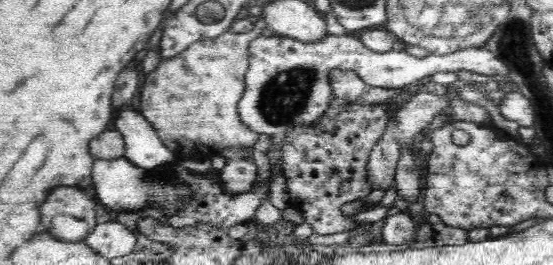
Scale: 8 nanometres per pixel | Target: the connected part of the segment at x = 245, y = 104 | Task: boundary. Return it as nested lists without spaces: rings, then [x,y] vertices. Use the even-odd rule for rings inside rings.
[[[262,34],[250,43],[246,91],[238,104],[238,113],[248,128],[257,134],[275,137],[287,128],[314,122],[328,109],[334,98],[331,71],[353,71],[368,87],[400,89],[436,73],[461,70],[490,76],[513,76],[508,65],[491,51],[475,47],[447,55],[429,54],[419,59],[406,51],[375,53],[367,49],[359,37],[325,34],[315,42],[304,42],[287,36],[265,37]]]

